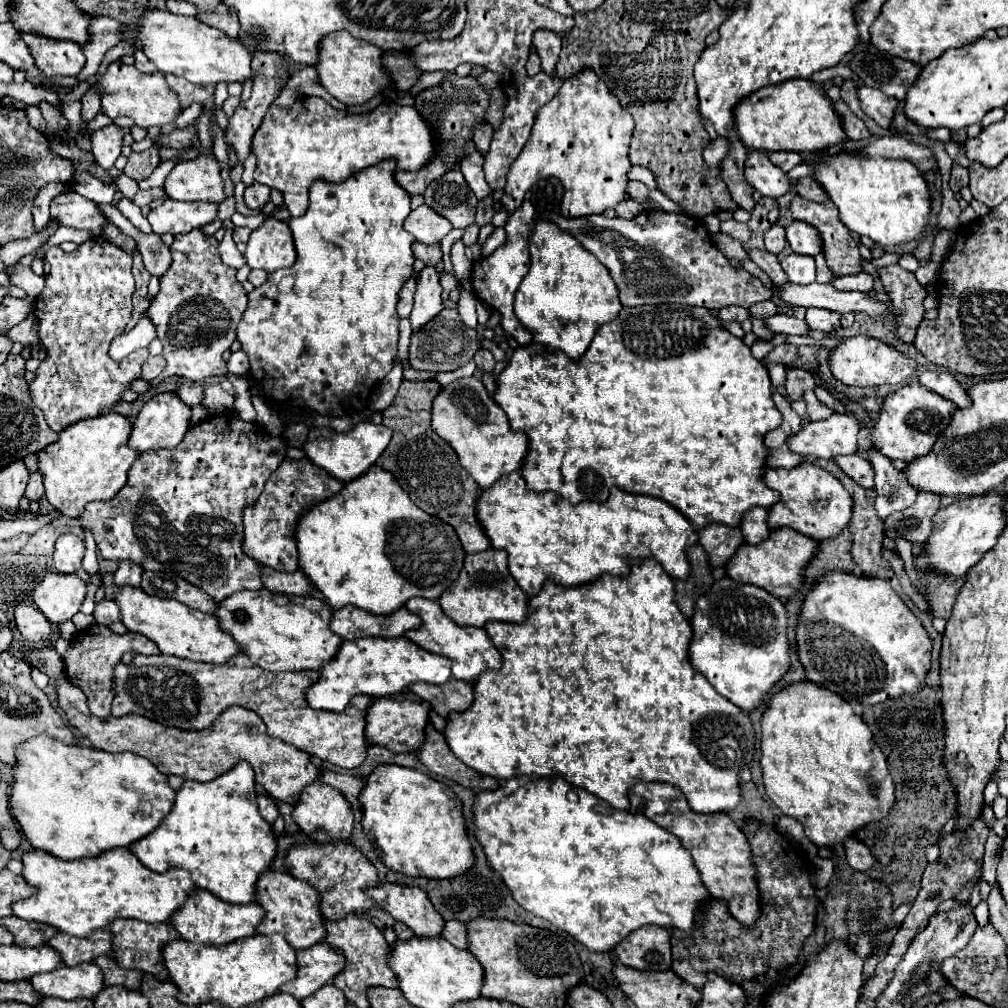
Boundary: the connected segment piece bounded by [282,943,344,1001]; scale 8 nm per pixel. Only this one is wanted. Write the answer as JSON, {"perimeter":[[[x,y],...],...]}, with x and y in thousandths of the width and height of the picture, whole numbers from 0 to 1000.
{"perimeter":[[[315,936],[308,941],[296,943],[296,967],[290,975],[284,975],[280,983],[300,993],[327,975],[337,963],[341,963],[341,945],[325,939],[323,936]]]}

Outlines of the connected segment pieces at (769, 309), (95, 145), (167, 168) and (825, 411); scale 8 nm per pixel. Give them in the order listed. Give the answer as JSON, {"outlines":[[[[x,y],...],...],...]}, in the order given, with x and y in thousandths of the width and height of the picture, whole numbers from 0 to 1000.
{"outlines":[[[[754,299],[754,301],[748,301],[744,307],[744,313],[746,314],[752,314],[752,316],[760,316],[760,314],[764,314],[764,313],[768,313],[772,307],[770,307],[770,303],[768,303],[768,299]]],[[[105,124],[95,128],[89,138],[91,138],[91,154],[95,162],[103,168],[109,168],[113,160],[119,156],[121,150],[121,128],[117,124]]],[[[173,158],[159,162],[147,178],[143,178],[143,180],[137,182],[139,188],[149,188],[149,186],[157,186],[157,184],[161,184],[176,161],[177,159]]],[[[800,388],[798,396],[800,396],[800,400],[802,400],[802,412],[804,412],[806,418],[815,418],[815,416],[819,416],[819,414],[825,410],[819,402],[815,402],[815,400],[810,396],[808,388]]]]}

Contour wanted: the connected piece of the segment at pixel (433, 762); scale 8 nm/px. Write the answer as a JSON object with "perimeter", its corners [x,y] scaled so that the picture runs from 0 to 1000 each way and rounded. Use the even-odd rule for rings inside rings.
{"perimeter":[[[425,717],[423,721],[423,737],[421,737],[421,743],[417,741],[415,751],[433,769],[448,773],[470,785],[480,783],[478,769],[462,761],[456,753],[452,753],[452,749],[448,749],[448,743],[444,741],[442,731],[437,725],[433,725],[429,717]]]}

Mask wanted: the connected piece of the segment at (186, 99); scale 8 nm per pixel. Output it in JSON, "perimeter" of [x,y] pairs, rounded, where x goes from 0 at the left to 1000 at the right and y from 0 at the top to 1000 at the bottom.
{"perimeter":[[[165,74],[165,80],[167,80],[167,84],[177,92],[181,106],[187,106],[187,104],[190,104],[190,102],[200,102],[200,104],[202,104],[202,102],[212,94],[212,84],[198,86],[198,84],[187,82],[185,78],[179,78],[179,76],[175,76],[175,74]]]}

